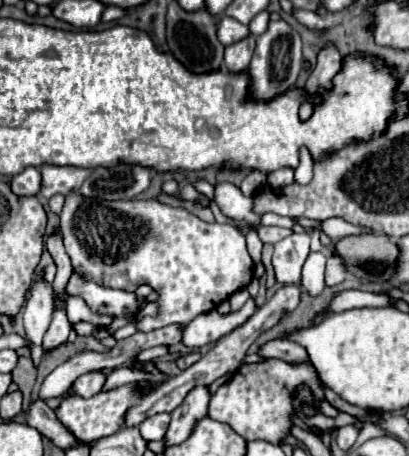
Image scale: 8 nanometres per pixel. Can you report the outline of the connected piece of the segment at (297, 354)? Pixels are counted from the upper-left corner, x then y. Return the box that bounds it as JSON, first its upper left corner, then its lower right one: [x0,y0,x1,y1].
[258,339,308,363]

